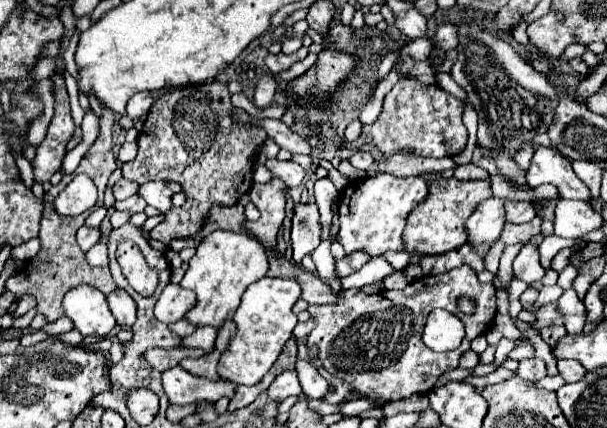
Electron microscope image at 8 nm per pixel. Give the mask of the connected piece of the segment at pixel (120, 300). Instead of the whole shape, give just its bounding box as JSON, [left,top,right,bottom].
[108,289,136,327]

